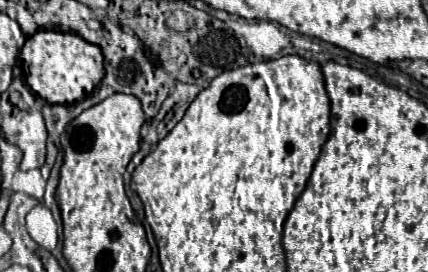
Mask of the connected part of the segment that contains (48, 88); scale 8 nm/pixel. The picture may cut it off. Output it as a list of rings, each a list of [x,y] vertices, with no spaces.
[[[38,30],[32,34],[20,52],[22,62],[28,66],[26,84],[34,94],[50,104],[74,104],[94,92],[104,78],[104,56],[96,44],[82,40],[78,34],[56,30]]]

